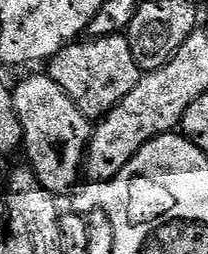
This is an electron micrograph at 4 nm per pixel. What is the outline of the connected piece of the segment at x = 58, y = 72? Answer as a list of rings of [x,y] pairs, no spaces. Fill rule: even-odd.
[[[111,33],[109,37],[84,40],[77,40],[51,58],[50,75],[71,95],[77,105],[89,110],[107,111],[113,105],[119,105],[122,99],[126,99],[130,91],[134,91],[142,76],[142,65],[127,36]]]

